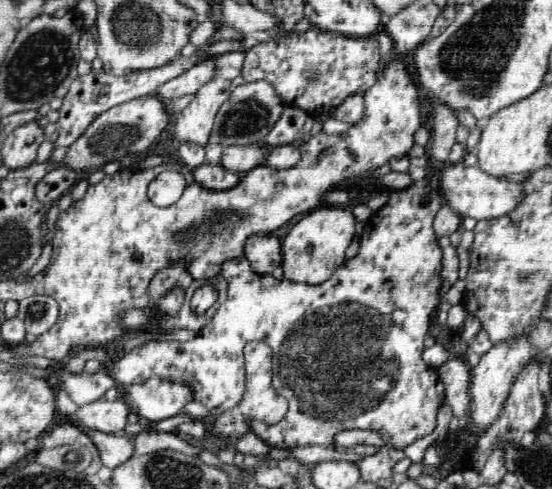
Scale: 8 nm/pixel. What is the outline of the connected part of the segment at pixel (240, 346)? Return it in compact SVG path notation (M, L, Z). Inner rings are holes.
M424 180L414 181L409 187L401 190L394 190L390 193L389 200L379 210L374 211L369 219L365 222L365 228L361 237L361 245L359 245L358 253L347 258L339 269L331 275L331 279L320 283L319 285L307 285L297 281L289 281L285 278L276 279L271 275L259 274L253 271L250 266L250 261L245 258L235 258L223 261L220 274L227 280L227 299L217 308L214 316L204 325L202 330L197 332L192 341L181 342L177 340L151 340L144 342L141 345L135 346L128 354L123 357L114 358L111 370L107 374L114 379L117 379L121 384L126 386L141 384L150 378L165 378L167 380L181 381L189 384L194 393L194 400L203 403L212 415L219 415L227 409L237 407L241 397L244 394L246 386L245 368L244 368L244 347L252 341L267 342L272 349L272 383L275 391L288 399L288 411L281 421L276 424L265 424L263 421L251 420L250 431L258 435L271 448L289 449L292 447L307 447L312 445L322 445L335 451L360 454L361 456L369 456L370 454L379 451L379 445L356 445L353 448L340 448L334 442L335 434L338 431L348 430L351 428L368 429L379 432L382 435L384 445L389 445L393 449L405 449L411 443L415 443L417 439L431 434L435 429L437 421L437 410L443 403L445 395L445 384L442 383L439 374L439 366L429 366L421 359L425 345L423 340L429 332L431 325L431 316L436 315L440 303L441 293L441 261L443 259L443 250L439 247L438 236L434 231L434 219L437 211L443 205L443 197L439 195L437 189L433 189L431 185ZM428 195L429 201L426 206L421 206L421 198Z

